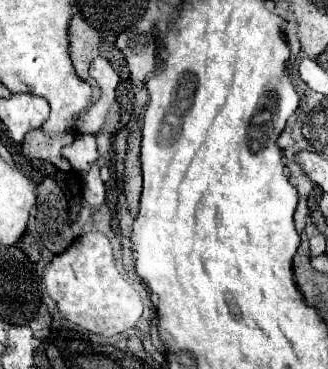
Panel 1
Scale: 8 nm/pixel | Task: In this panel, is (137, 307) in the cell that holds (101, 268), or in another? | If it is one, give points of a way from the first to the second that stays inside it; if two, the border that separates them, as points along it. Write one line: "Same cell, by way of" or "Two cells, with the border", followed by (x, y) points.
Same cell, by way of (111, 295)

